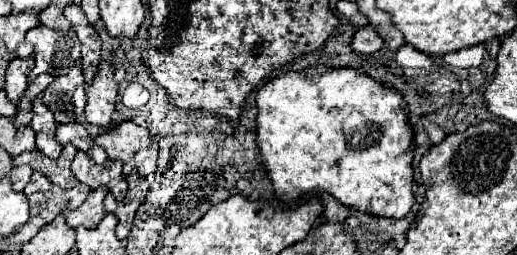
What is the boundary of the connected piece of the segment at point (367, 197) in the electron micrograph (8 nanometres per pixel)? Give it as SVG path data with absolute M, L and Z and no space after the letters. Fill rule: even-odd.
M309 67L305 71L289 71L289 73L281 73L275 79L271 79L269 83L265 83L259 93L257 93L257 109L259 109L259 117L257 117L257 141L259 141L259 149L267 167L267 173L273 181L273 189L277 199L291 203L297 201L303 193L313 191L313 189L323 189L327 193L331 193L337 201L341 201L347 207L359 209L363 213L371 213L371 215L379 215L379 217L393 217L393 219L401 219L411 211L411 205L415 203L415 195L413 195L413 129L409 123L409 115L407 115L407 101L403 99L403 95L391 87L383 87L379 81L371 79L369 75L357 73L351 67L339 67L339 69L319 69L319 67Z

